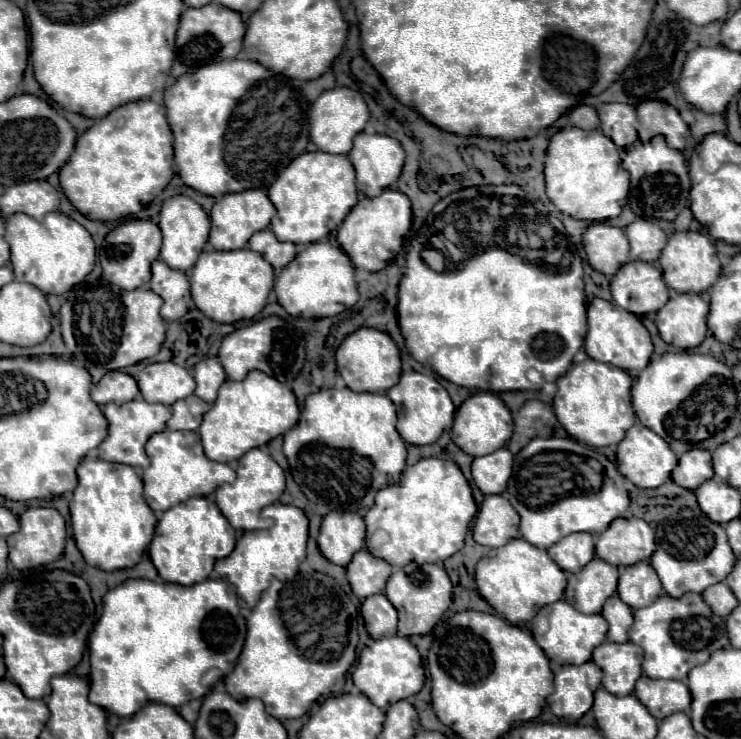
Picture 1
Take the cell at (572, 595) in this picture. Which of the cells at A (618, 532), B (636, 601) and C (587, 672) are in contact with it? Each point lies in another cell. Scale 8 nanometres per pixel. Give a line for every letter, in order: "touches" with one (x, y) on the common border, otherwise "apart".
A: touches (606, 561)
B: touches (618, 580)
C: apart

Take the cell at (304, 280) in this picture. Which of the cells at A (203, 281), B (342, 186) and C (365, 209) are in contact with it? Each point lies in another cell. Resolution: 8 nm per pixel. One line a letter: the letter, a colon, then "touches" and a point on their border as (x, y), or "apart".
A: touches (274, 282)
B: touches (315, 241)
C: touches (345, 253)

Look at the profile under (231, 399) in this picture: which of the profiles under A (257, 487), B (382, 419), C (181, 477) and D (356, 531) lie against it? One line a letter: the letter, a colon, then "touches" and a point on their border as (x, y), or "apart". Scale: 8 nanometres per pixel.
A: touches (249, 450)
B: touches (295, 423)
C: touches (206, 454)
D: apart

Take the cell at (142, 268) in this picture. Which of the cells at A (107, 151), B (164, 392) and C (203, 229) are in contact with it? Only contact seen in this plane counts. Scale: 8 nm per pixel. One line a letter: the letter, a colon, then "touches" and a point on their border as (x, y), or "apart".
A: touches (125, 219)
B: apart
C: touches (161, 236)

